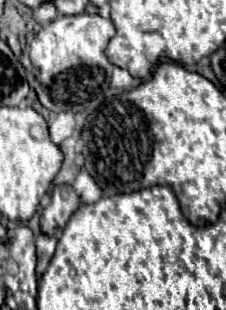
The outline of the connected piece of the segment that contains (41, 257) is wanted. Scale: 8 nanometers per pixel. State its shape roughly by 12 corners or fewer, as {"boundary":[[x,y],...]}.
{"boundary":[[46,233],[36,237],[38,275],[42,275],[54,255],[56,239]]}

